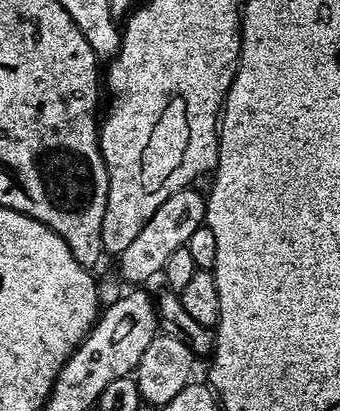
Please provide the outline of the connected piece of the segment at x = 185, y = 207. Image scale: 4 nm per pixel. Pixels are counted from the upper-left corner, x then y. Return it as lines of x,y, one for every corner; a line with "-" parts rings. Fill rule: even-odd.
189,188
172,194
171,198
168,198
144,224
144,228
137,234
135,241
118,254
119,262
116,266
120,277
130,286
142,286
145,285
142,283
154,276
156,278
164,264
168,262
169,255
187,245
195,230
205,223
205,218
206,199
203,193
200,194
196,188

